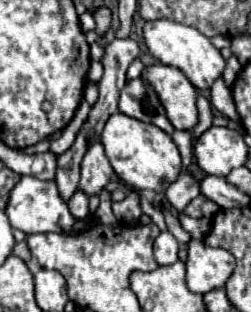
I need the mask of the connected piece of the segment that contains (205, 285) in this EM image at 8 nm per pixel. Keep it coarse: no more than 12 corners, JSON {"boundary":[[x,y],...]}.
{"boundary":[[191,240],[185,264],[189,290],[225,286],[235,258]]}

